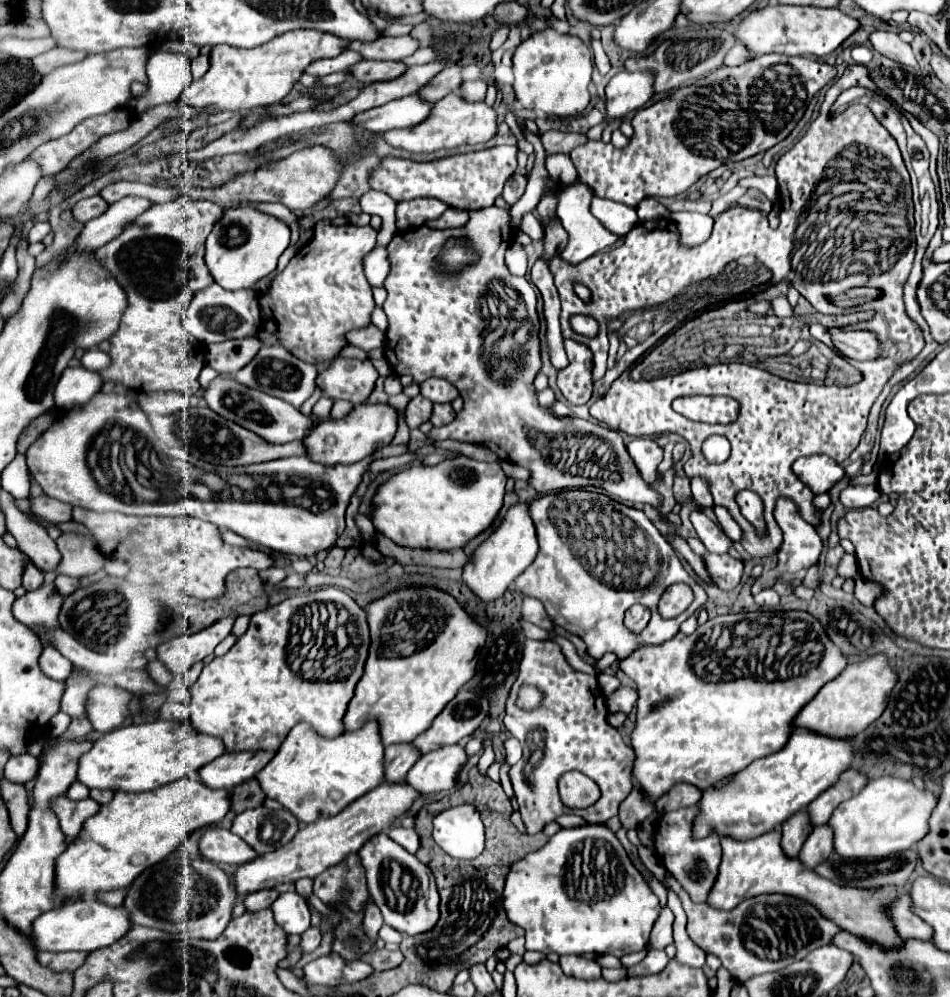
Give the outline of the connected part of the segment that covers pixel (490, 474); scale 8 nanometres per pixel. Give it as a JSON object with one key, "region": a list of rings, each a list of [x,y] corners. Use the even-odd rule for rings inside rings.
{"region":[[[457,456],[443,460],[435,466],[413,464],[411,468],[393,474],[385,484],[381,484],[371,500],[369,518],[375,532],[391,538],[397,546],[405,548],[425,548],[425,550],[455,550],[465,548],[469,540],[487,530],[503,506],[507,476],[497,462],[479,462],[469,456]]]}

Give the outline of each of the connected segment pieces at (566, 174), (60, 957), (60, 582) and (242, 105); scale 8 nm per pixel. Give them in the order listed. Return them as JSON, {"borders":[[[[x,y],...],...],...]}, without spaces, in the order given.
{"borders":[[[[555,154],[555,156],[547,156],[547,172],[555,182],[561,182],[565,186],[569,184],[577,184],[579,182],[579,174],[571,162],[569,156],[565,154]]],[[[37,952],[37,962],[53,972],[75,972],[85,956],[79,952]]],[[[57,576],[57,590],[63,596],[73,594],[79,588],[79,578],[71,578],[71,576]]],[[[319,30],[285,32],[255,48],[235,48],[235,46],[227,46],[227,44],[217,44],[209,52],[209,70],[200,79],[192,81],[191,86],[183,92],[181,100],[187,102],[191,108],[193,106],[199,108],[201,114],[217,114],[223,110],[251,110],[257,106],[265,106],[265,104],[281,100],[291,90],[293,82],[297,82],[301,78],[305,66],[311,60],[333,58],[333,56],[341,54],[345,46],[347,46],[345,40],[335,38],[333,34],[327,34],[327,32],[319,32]]]]}

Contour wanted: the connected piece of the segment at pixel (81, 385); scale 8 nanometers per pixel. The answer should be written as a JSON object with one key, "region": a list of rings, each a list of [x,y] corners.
{"region":[[[83,366],[67,368],[55,386],[55,406],[71,410],[87,404],[103,386],[103,378],[97,372]]]}

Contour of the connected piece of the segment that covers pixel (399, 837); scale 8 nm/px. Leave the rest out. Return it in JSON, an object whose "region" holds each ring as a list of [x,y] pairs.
{"region":[[[395,826],[395,828],[391,828],[389,830],[389,838],[391,840],[395,840],[397,844],[401,844],[407,852],[411,852],[411,854],[415,854],[417,850],[419,850],[419,834],[413,830],[413,828],[403,828],[403,826]]]}

